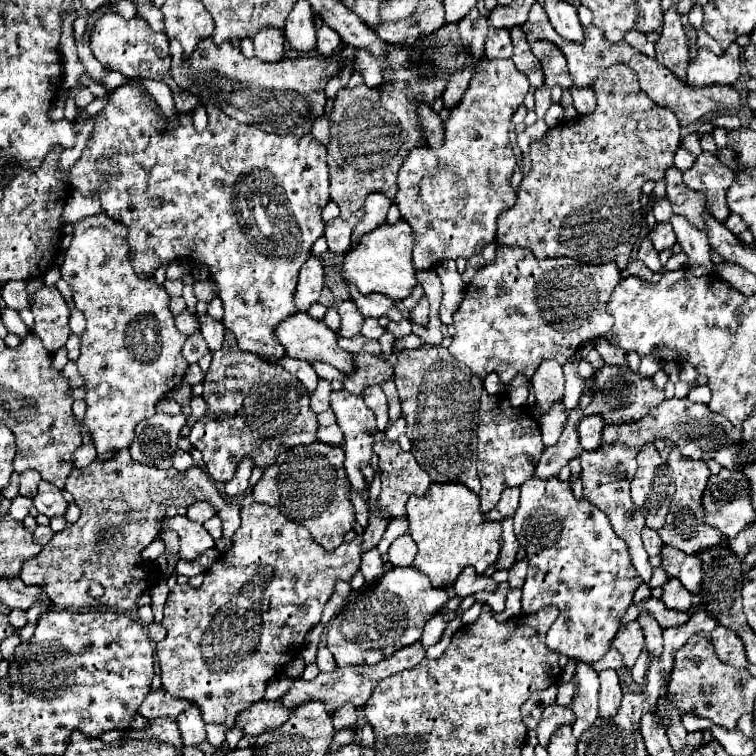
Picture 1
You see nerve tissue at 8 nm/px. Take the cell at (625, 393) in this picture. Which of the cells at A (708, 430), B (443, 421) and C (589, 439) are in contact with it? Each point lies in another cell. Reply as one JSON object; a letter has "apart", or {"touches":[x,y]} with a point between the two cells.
{"A":{"touches":[636,419]},"B":"apart","C":{"touches":[599,415]}}

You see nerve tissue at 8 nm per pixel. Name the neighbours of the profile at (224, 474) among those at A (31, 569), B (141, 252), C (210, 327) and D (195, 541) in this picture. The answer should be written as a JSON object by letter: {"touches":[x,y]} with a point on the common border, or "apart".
{"A":{"touches":[208,474]},"B":{"touches":[248,351]},"C":{"touches":[222,343]},"D":"apart"}

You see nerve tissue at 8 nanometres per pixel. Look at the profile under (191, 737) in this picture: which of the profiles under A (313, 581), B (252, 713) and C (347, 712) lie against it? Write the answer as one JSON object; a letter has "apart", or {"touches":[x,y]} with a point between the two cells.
{"A":{"touches":[200,713]},"B":"apart","C":"apart"}

